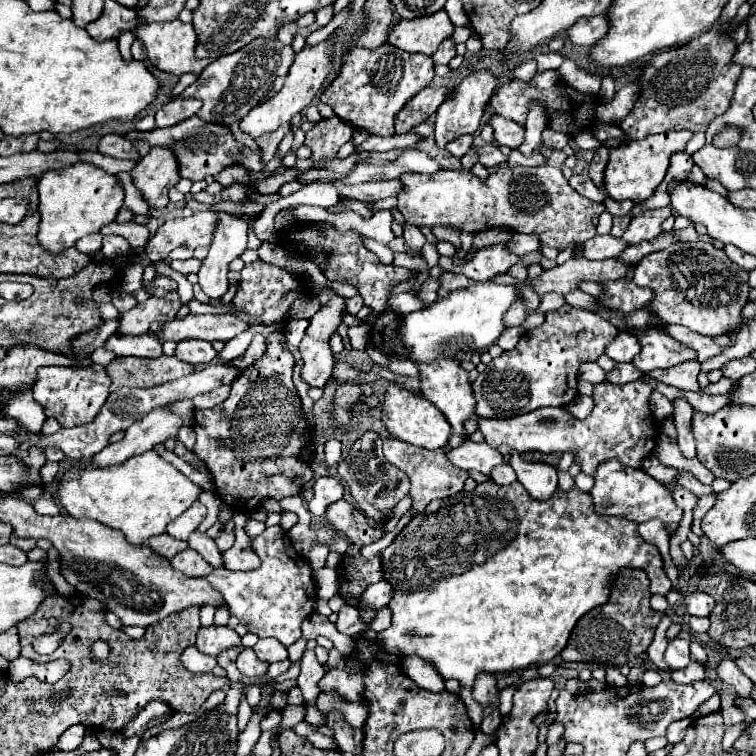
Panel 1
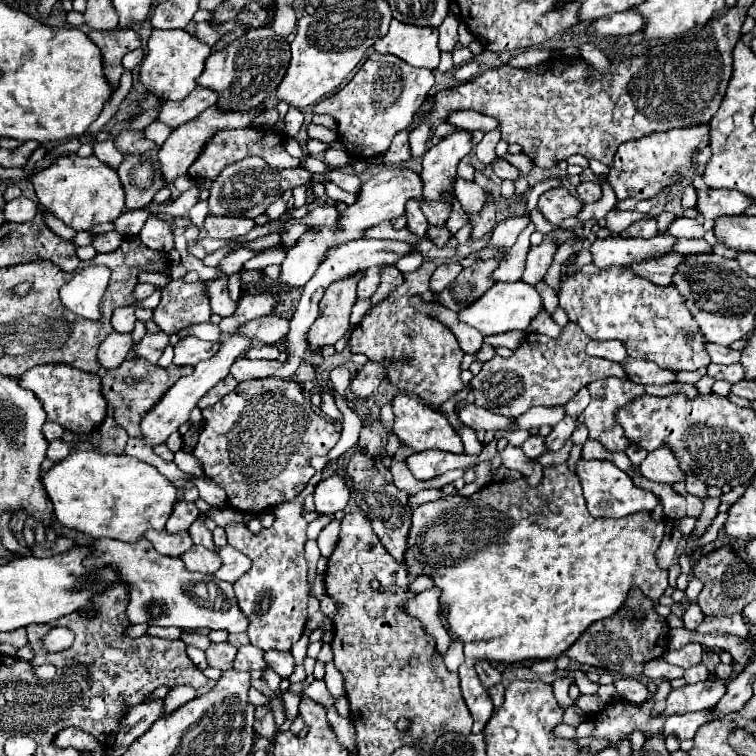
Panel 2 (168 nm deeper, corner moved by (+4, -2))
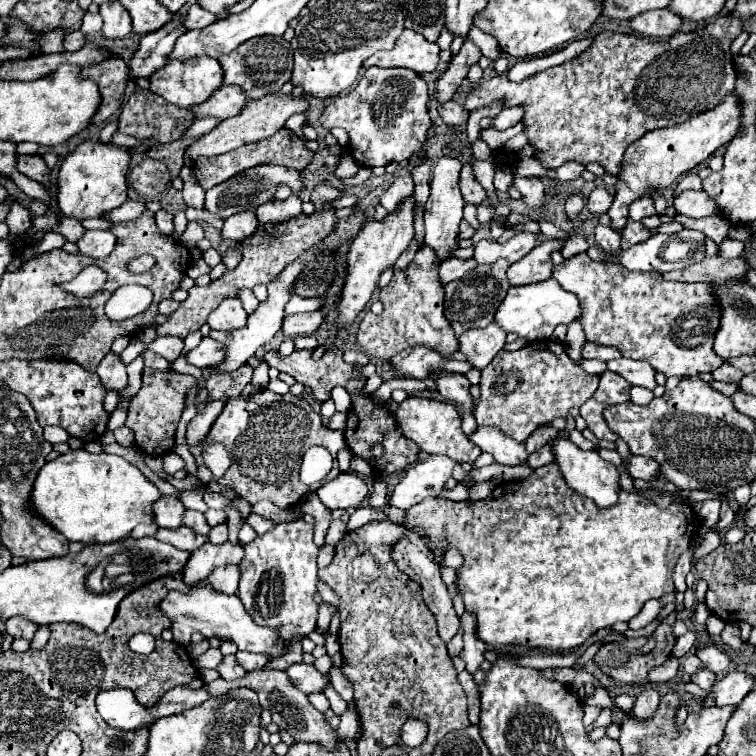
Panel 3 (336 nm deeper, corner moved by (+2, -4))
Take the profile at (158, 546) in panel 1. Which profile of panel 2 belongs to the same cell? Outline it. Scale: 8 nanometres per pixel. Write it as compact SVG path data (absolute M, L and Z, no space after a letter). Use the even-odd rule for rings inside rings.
M146 530L144 536L156 546L158 552L168 554L168 556L182 556L194 544L188 532L170 534L170 532L162 532L162 530L160 532L158 530Z

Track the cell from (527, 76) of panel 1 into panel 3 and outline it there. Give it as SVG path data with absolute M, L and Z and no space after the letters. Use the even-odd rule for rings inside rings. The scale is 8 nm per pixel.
M442 156L434 168L432 168L432 182L430 182L430 198L424 204L424 244L436 250L438 260L450 258L450 250L458 246L456 234L458 234L458 224L462 220L462 208L464 208L464 198L458 186L458 174L462 170L462 162L458 156Z

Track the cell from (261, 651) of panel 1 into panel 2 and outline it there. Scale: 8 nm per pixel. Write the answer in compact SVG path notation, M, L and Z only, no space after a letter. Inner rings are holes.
M268 650L264 654L266 664L278 672L282 678L290 678L294 672L294 658L290 652L278 652L278 650Z

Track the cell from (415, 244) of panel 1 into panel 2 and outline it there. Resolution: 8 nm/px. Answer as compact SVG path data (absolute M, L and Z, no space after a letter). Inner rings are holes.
M410 200L406 204L406 218L408 218L408 230L414 232L414 234L426 234L428 232L428 222L426 222L426 216L422 214L420 206L416 200Z

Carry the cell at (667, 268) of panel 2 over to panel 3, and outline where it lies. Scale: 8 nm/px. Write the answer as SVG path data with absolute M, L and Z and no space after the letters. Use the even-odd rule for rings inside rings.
M704 256L698 264L690 264L682 270L682 282L708 282L724 284L732 278L746 276L746 264L740 258L722 258L722 256Z

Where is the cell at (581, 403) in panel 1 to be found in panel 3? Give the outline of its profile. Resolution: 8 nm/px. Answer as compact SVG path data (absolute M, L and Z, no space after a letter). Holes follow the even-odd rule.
M546 444L546 446L544 446L544 448L540 448L538 452L530 454L530 456L528 456L528 460L526 460L526 464L528 464L528 466L532 466L532 468L538 468L538 466L546 466L546 464L550 464L550 462L554 462L552 444Z

